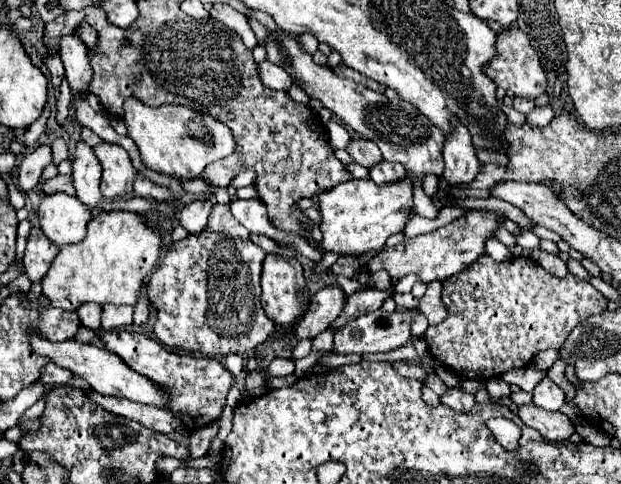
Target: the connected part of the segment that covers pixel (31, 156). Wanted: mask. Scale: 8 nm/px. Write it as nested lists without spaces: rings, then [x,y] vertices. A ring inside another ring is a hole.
[[[40,145],[32,153],[28,153],[20,163],[20,173],[18,173],[20,191],[22,193],[32,191],[38,185],[38,179],[40,179],[44,167],[50,163],[52,163],[52,151],[48,145]]]

